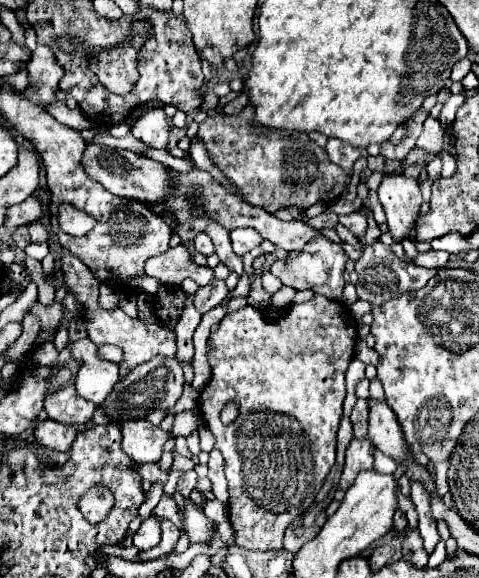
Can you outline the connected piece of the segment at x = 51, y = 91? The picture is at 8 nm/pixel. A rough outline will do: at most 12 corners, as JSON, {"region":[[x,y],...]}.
{"region":[[50,48],[28,62],[30,88],[22,94],[46,108],[56,100],[64,70]]}

